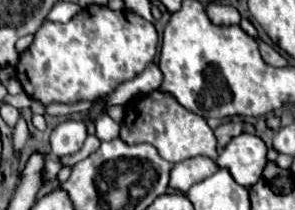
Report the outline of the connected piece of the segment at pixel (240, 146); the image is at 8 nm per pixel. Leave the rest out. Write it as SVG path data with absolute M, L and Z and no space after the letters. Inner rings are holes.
M241 133L239 137L231 139L225 151L217 157L217 165L227 167L239 185L251 187L259 181L265 169L265 153L267 147L257 135Z

